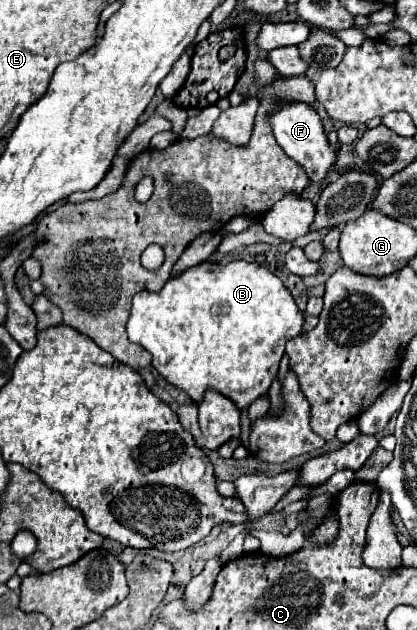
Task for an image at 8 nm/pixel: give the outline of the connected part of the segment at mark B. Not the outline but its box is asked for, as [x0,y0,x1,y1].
[127,261,305,411]

